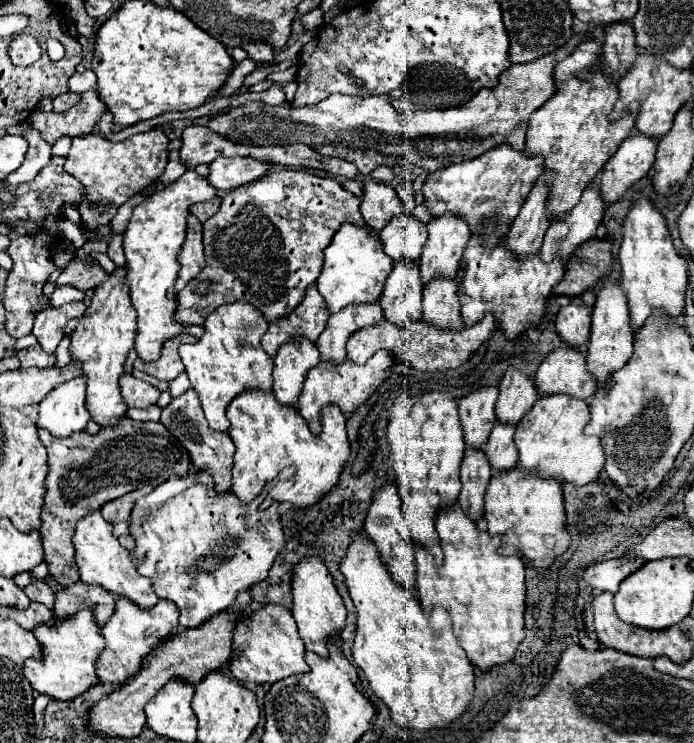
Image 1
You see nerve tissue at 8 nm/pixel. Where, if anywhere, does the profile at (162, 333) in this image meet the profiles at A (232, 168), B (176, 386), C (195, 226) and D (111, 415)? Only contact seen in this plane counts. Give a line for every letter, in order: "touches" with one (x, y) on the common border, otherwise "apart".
A: touches (211, 185)
B: apart
C: touches (179, 251)
D: touches (131, 306)

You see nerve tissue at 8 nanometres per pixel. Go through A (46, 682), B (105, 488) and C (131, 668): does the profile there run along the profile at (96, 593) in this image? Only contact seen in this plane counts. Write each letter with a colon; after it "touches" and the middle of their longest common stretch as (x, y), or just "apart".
A: touches (78, 612)
B: touches (70, 585)
C: touches (112, 614)

